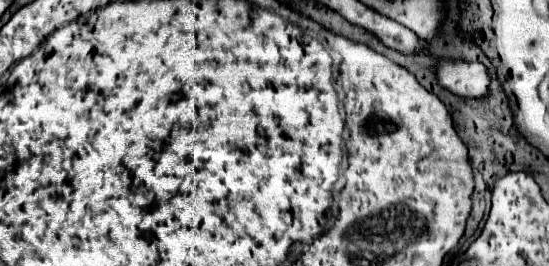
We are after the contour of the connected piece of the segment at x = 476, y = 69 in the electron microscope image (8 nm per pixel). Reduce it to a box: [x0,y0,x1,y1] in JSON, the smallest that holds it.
[438,60,490,98]

